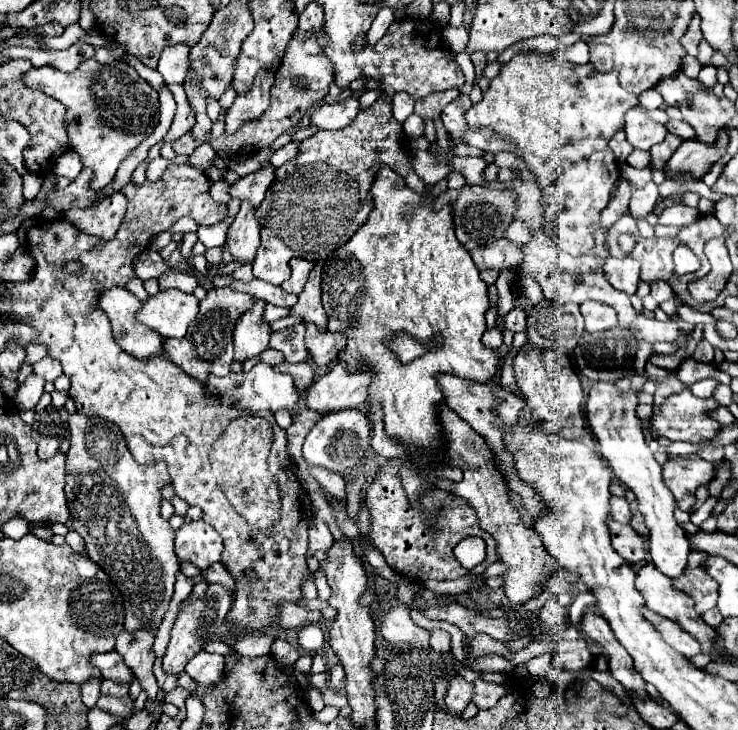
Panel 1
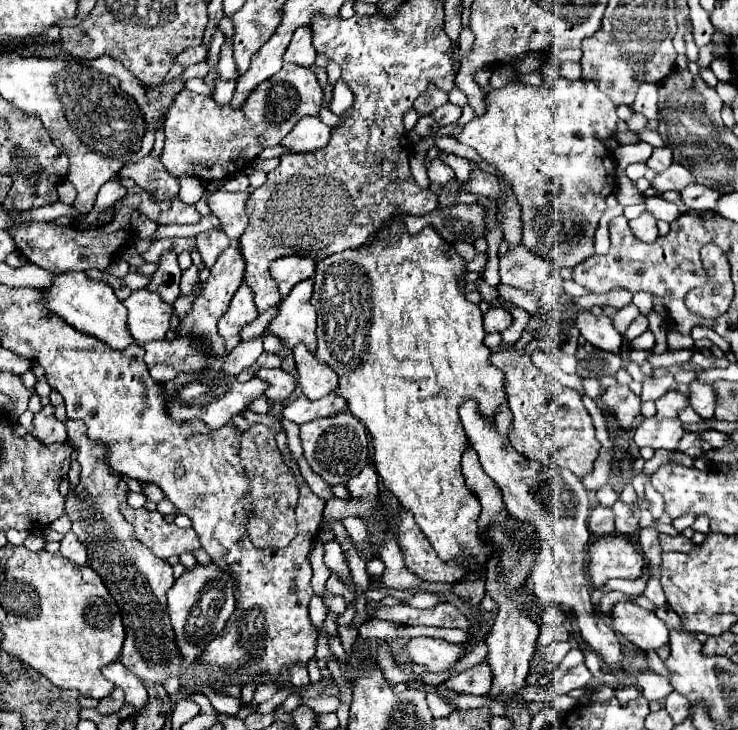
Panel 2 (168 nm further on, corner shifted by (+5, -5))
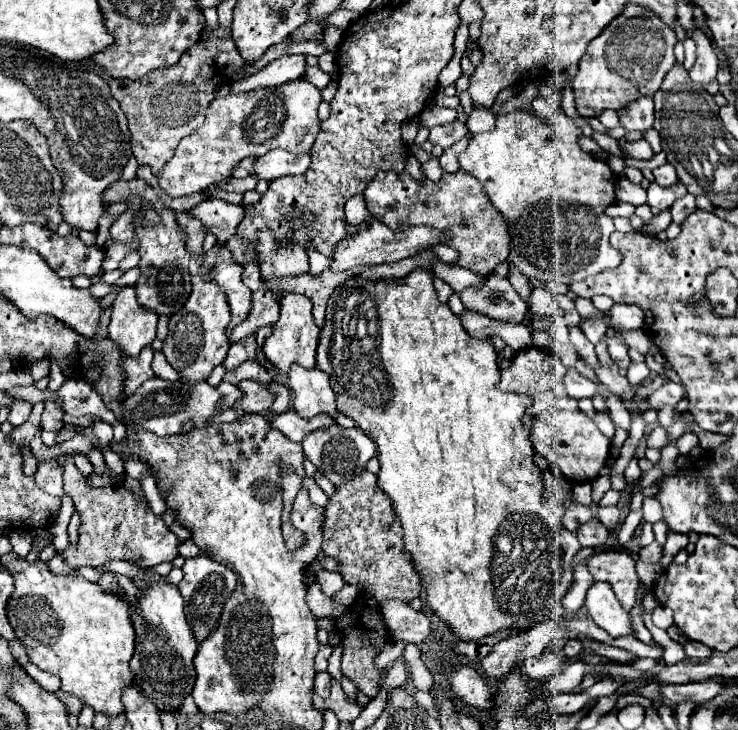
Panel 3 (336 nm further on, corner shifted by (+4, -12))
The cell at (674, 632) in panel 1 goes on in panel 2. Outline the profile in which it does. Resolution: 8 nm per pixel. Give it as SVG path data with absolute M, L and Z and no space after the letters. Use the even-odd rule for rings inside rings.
M621 601L613 605L611 619L615 631L643 651L657 651L659 647L669 645L667 627L653 611Z

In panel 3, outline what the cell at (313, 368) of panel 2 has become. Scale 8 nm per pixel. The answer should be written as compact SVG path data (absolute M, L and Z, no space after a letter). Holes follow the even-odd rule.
M292 366L288 374L288 384L292 392L292 406L302 418L312 418L318 414L328 414L338 426L354 426L352 418L336 410L336 394L330 388L330 378L326 372L312 368Z

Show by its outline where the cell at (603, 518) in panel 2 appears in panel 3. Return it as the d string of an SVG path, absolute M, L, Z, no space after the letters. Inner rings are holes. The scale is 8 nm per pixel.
M590 520L590 522L586 522L586 524L582 524L578 528L576 538L578 538L578 542L582 546L596 546L596 548L600 548L600 546L604 546L608 542L610 532L608 532L608 528L602 522Z

